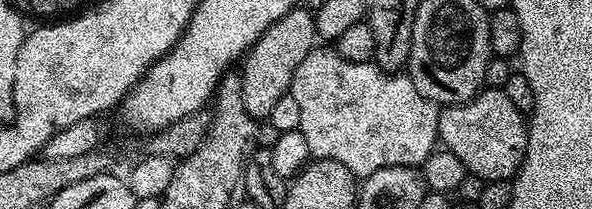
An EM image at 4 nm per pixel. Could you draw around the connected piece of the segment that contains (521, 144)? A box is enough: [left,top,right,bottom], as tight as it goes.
[438,89,528,181]

